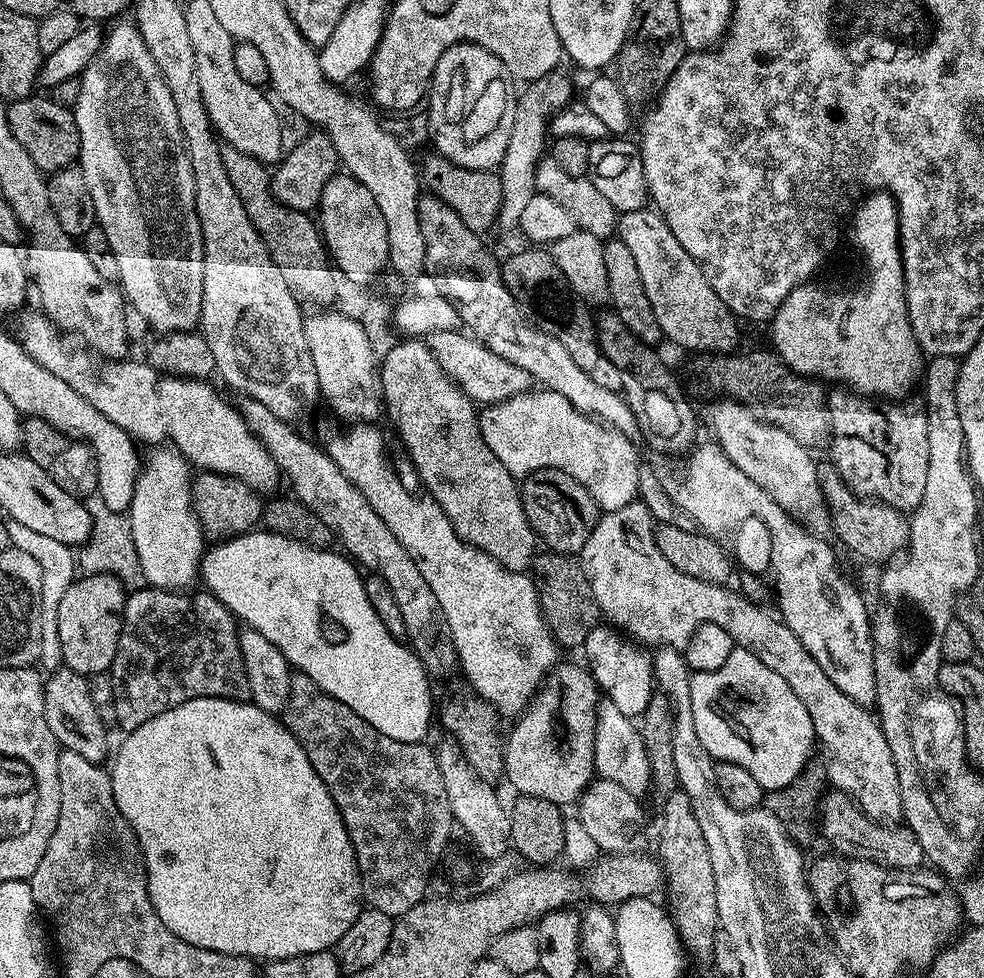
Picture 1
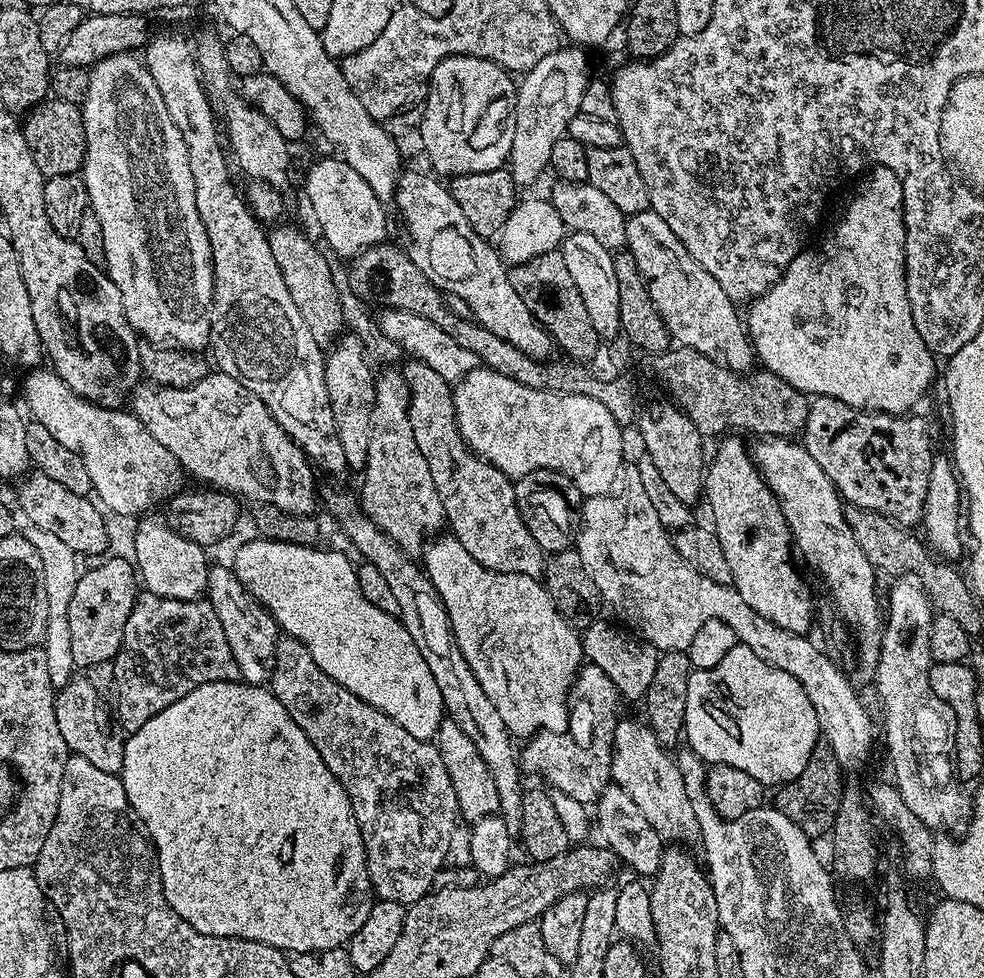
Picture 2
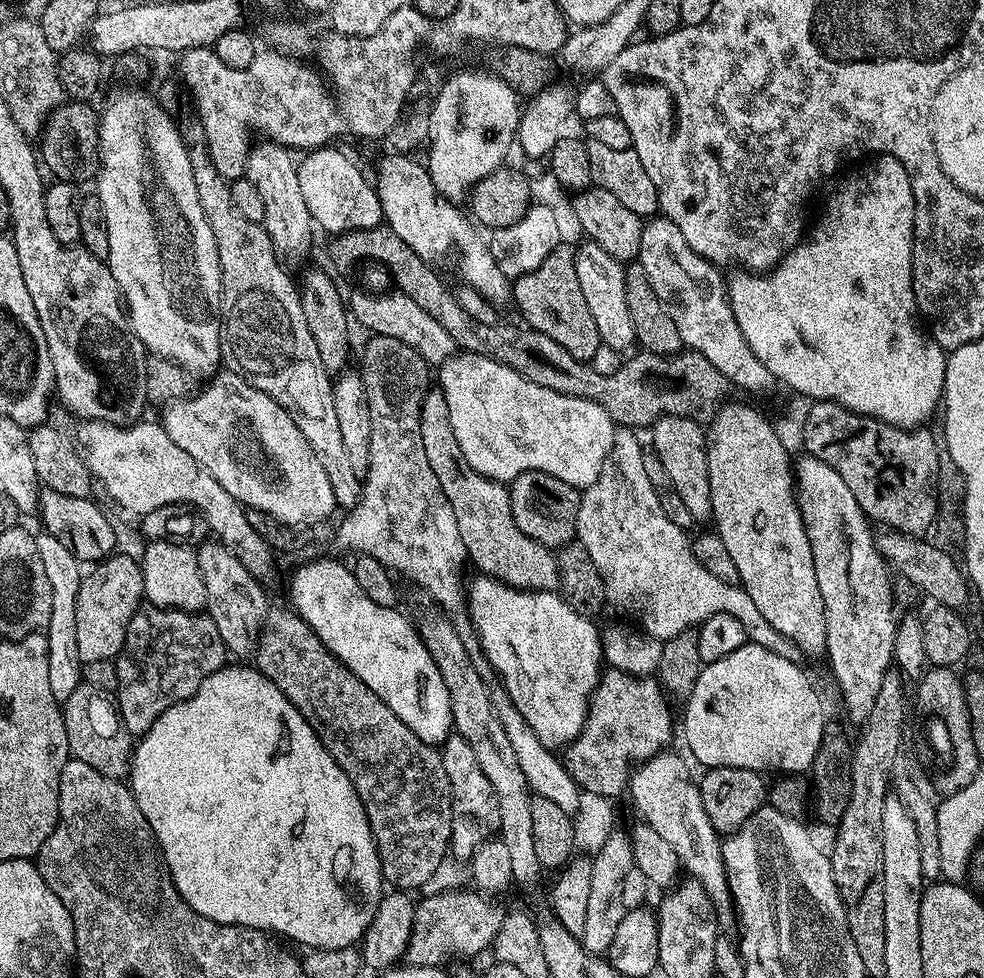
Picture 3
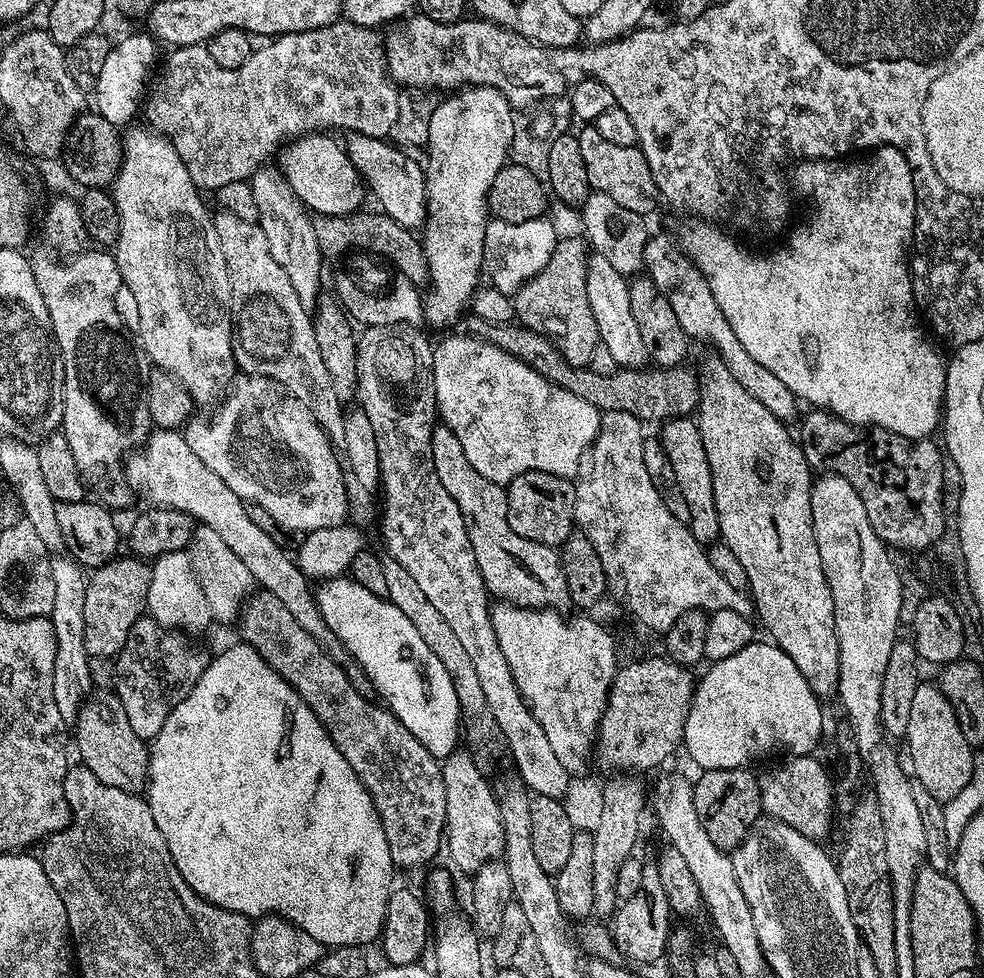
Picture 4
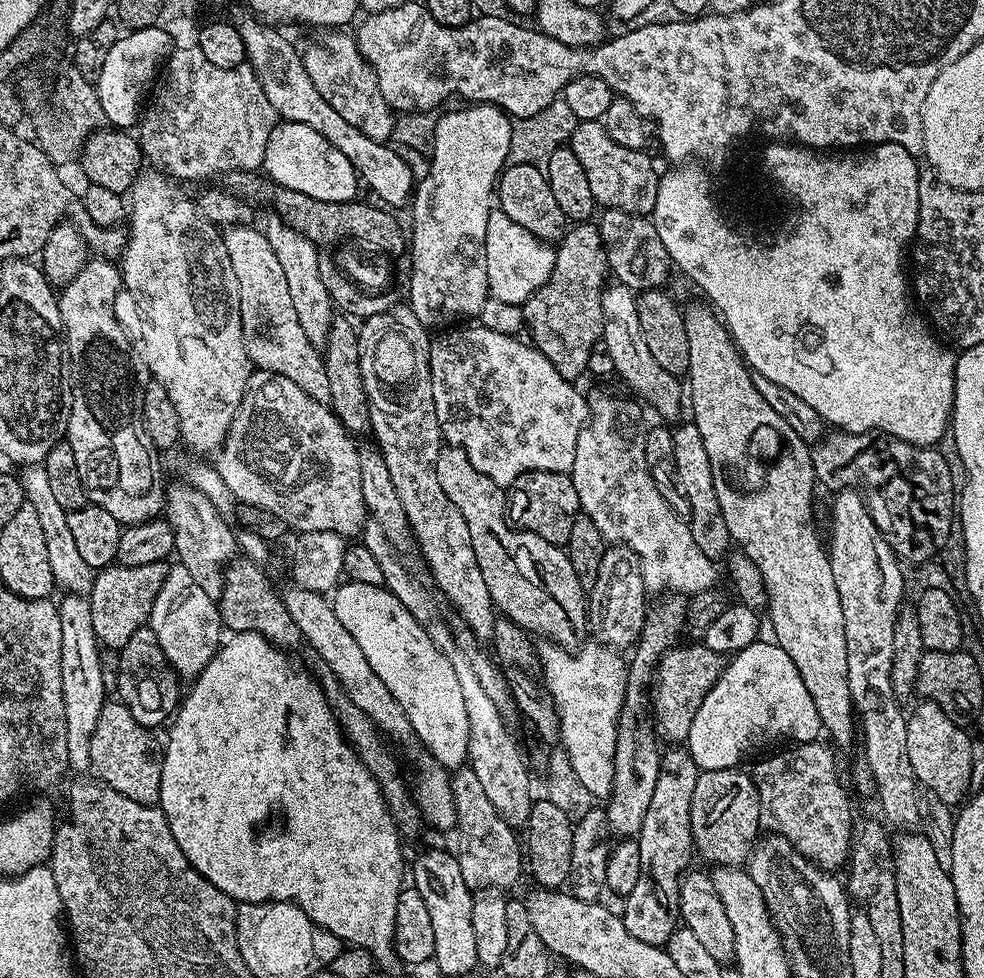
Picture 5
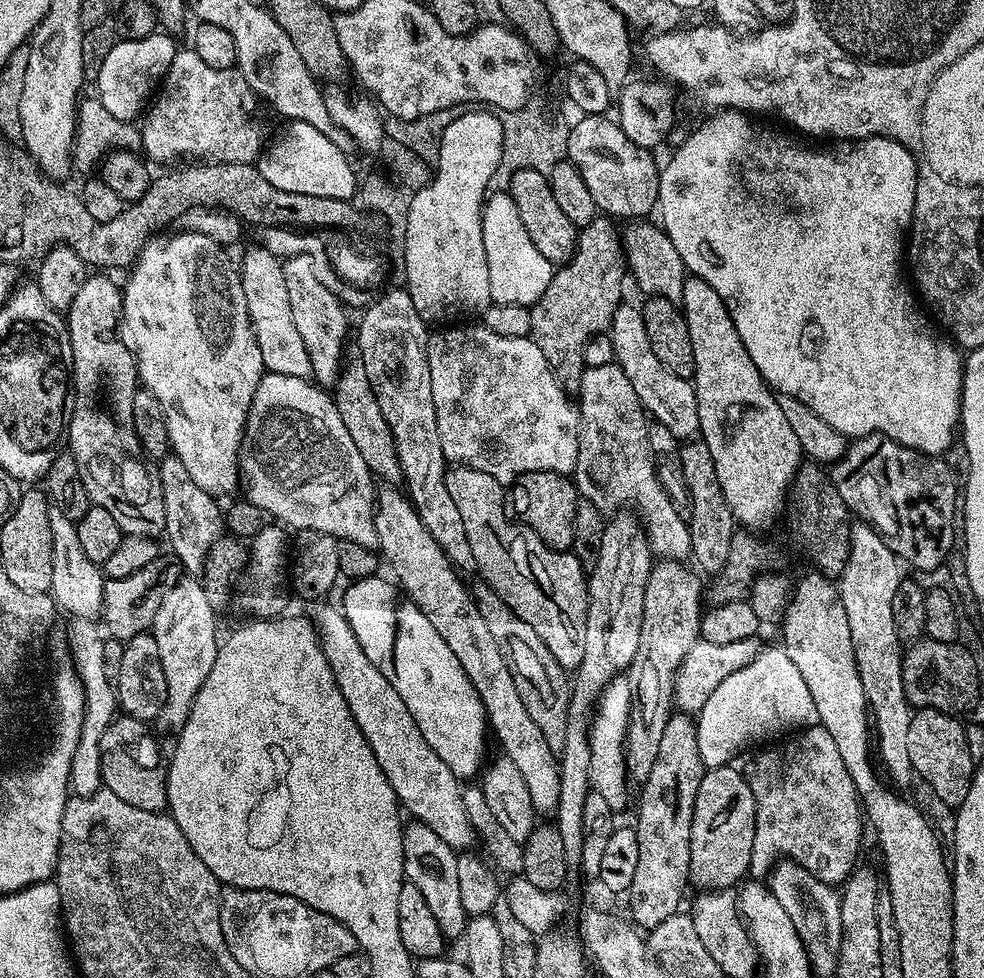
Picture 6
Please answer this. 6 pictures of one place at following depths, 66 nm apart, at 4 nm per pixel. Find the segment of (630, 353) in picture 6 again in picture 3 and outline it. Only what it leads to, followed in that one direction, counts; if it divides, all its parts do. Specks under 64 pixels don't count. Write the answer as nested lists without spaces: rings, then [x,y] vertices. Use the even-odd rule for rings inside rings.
[[[585,239],[583,243],[575,245],[578,286],[582,286],[586,307],[594,317],[594,326],[598,326],[600,343],[623,353],[628,347],[636,344],[634,322],[630,322],[630,310],[626,306],[625,265],[606,254],[606,250],[602,250],[602,246],[592,240]]]

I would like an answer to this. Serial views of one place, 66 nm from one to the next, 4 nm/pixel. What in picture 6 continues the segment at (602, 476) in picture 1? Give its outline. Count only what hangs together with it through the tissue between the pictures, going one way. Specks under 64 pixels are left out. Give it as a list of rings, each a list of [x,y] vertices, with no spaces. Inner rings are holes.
[[[448,326],[445,332],[433,331],[428,338],[428,369],[430,370],[430,390],[434,394],[434,410],[438,418],[438,442],[442,442],[442,454],[445,461],[453,465],[464,464],[467,468],[482,470],[482,474],[490,474],[505,486],[511,485],[527,472],[558,472],[572,474],[578,462],[578,434],[580,433],[580,409],[570,401],[569,393],[562,390],[560,383],[554,378],[550,366],[546,362],[542,350],[528,336],[503,336],[490,328],[464,328],[468,326]]]

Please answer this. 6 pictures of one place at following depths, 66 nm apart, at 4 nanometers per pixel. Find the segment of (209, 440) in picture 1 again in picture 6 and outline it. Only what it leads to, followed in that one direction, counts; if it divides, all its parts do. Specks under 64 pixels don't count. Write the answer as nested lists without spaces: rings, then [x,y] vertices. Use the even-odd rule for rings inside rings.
[[[265,371],[260,377],[240,443],[242,484],[245,489],[248,487],[246,499],[263,508],[273,521],[289,529],[318,530],[337,540],[348,540],[352,544],[361,544],[363,548],[375,549],[374,477],[362,454],[358,454],[358,446],[354,446],[350,439],[350,433],[336,409],[335,399],[324,391],[321,385],[303,376]]]

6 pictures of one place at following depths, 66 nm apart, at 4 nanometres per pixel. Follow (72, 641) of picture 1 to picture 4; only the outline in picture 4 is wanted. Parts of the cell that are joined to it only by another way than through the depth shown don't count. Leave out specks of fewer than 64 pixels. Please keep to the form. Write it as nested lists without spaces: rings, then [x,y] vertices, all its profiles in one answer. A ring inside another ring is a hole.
[[[113,558],[100,568],[91,569],[86,586],[86,602],[82,605],[82,622],[86,624],[84,645],[89,657],[106,655],[113,658],[120,655],[128,632],[145,615],[148,607],[151,567],[143,559]]]

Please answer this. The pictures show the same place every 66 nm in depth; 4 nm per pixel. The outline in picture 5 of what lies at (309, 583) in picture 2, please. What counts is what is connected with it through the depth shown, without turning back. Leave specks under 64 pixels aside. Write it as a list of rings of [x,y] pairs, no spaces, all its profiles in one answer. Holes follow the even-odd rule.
[[[344,582],[335,589],[331,597],[334,614],[338,614],[338,622],[350,630],[354,642],[366,654],[366,662],[374,666],[374,674],[386,682],[390,694],[398,698],[398,706],[406,710],[406,718],[410,718],[410,726],[424,749],[435,758],[443,768],[455,770],[468,759],[468,719],[466,718],[466,702],[462,702],[462,690],[458,686],[458,677],[454,674],[454,666],[450,666],[447,658],[430,642],[426,630],[414,622],[414,614],[394,598],[383,586],[366,586],[362,582]]]

